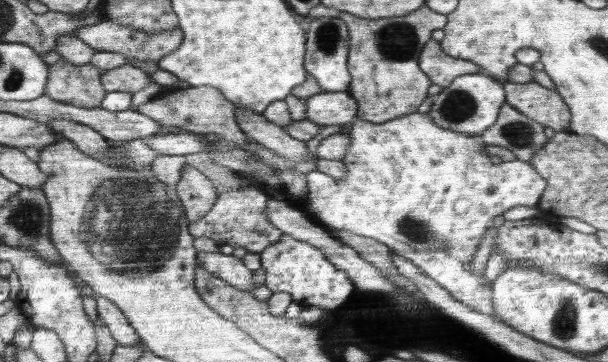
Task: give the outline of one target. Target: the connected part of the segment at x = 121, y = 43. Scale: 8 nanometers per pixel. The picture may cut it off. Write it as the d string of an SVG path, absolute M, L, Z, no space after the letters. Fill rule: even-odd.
M106 19L97 24L75 29L75 36L85 44L91 45L96 51L119 52L127 55L130 59L156 63L165 55L175 51L183 41L183 32L179 26L175 26L175 30L171 30L171 32L161 32L161 34L149 36L149 34L143 34L131 26L123 26L123 24Z

